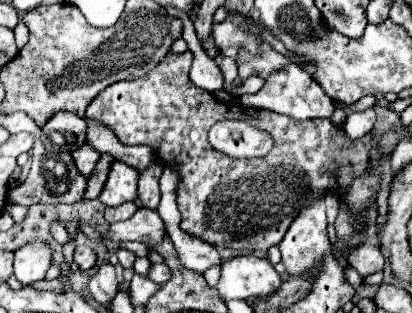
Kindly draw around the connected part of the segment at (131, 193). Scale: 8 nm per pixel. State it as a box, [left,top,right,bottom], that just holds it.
[99,160,139,206]

